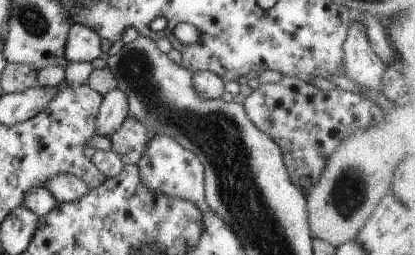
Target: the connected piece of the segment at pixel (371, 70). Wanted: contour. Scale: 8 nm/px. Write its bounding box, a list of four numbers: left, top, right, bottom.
[343,18,387,91]

